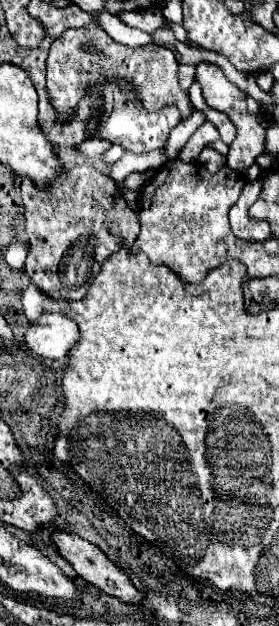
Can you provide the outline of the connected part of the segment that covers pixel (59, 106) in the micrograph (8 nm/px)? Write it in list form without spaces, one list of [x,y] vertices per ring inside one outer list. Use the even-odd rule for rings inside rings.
[[[88,25],[80,29],[68,29],[58,37],[52,47],[50,55],[46,59],[46,87],[50,105],[56,111],[56,117],[60,123],[70,123],[72,113],[76,111],[80,99],[84,95],[90,95],[90,87],[100,83],[120,83],[126,81],[134,87],[138,101],[142,101],[146,111],[160,111],[162,107],[176,105],[180,109],[180,117],[188,115],[188,111],[194,111],[188,91],[184,91],[178,83],[178,61],[174,53],[160,45],[148,45],[148,47],[126,47],[116,41],[112,41],[100,27]],[[92,43],[100,51],[106,53],[106,59],[94,59],[92,55],[84,53],[80,45]]]

